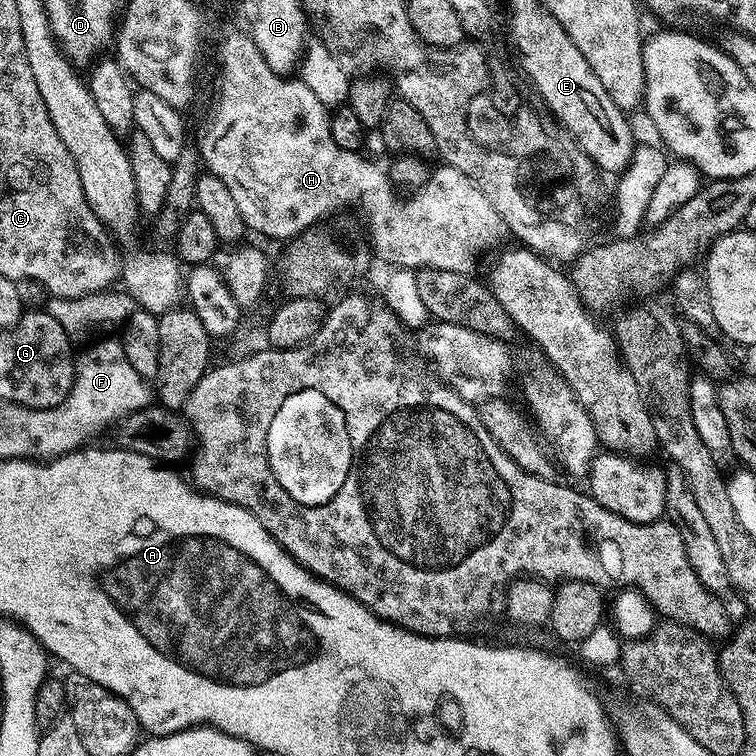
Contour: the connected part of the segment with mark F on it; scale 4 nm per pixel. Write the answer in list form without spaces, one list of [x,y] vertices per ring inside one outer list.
[[[97,339],[93,348],[88,348],[80,356],[80,361],[75,361],[74,372],[76,368],[76,377],[72,380],[72,389],[67,389],[66,395],[61,403],[55,405],[51,410],[28,410],[25,415],[25,421],[18,425],[18,434],[11,437],[11,444],[18,446],[17,455],[22,458],[52,458],[57,453],[73,451],[74,444],[68,439],[72,432],[80,428],[80,420],[84,424],[93,424],[96,428],[104,428],[115,425],[117,422],[129,416],[132,412],[137,412],[139,408],[149,407],[150,404],[150,384],[144,377],[140,376],[130,362],[126,362],[123,343],[116,340]]]

